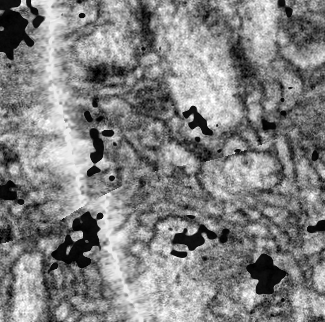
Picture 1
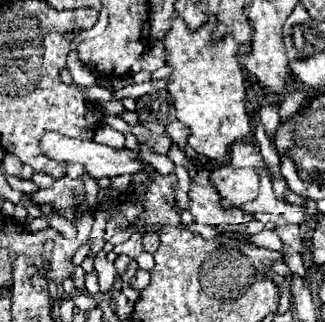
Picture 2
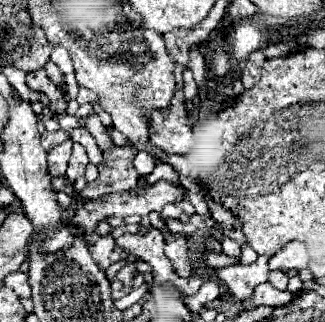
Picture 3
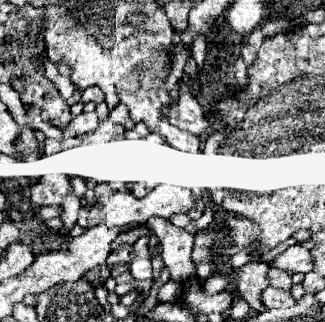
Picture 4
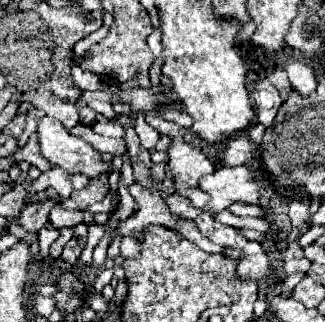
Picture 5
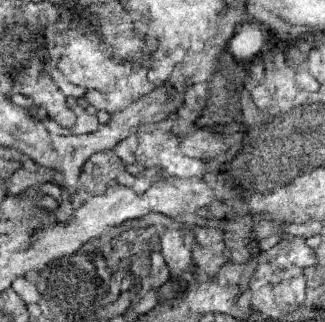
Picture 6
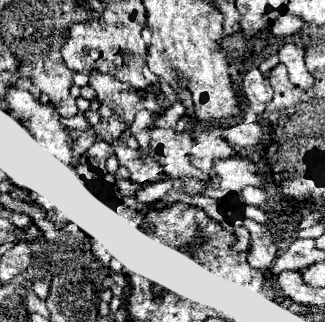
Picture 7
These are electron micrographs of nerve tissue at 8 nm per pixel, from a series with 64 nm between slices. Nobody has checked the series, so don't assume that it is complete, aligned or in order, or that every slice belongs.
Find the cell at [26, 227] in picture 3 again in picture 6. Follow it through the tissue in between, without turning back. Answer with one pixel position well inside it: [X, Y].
[19, 238]

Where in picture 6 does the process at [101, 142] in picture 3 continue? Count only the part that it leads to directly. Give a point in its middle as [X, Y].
[84, 124]

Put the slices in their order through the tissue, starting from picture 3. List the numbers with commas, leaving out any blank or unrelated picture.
3, 4, 6, 7, 5, 1, 2

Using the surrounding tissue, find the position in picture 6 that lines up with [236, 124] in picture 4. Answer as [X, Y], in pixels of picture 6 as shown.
[237, 148]

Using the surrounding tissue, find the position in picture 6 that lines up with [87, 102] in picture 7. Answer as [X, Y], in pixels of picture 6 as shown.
[87, 112]

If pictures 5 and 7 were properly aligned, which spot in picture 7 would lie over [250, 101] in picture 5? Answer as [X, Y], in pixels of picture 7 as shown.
[245, 97]

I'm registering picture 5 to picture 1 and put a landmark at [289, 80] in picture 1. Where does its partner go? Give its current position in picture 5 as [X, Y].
[303, 83]

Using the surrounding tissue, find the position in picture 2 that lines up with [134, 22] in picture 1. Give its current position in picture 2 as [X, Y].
[134, 27]

